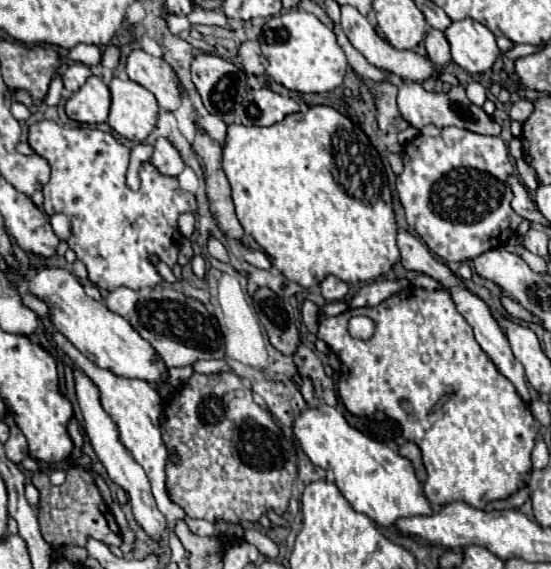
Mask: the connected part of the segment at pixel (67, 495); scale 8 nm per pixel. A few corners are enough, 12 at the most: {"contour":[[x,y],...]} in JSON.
{"contour":[[69,469],[63,485],[33,473],[37,513],[51,547],[89,535],[123,543],[93,477]]}

